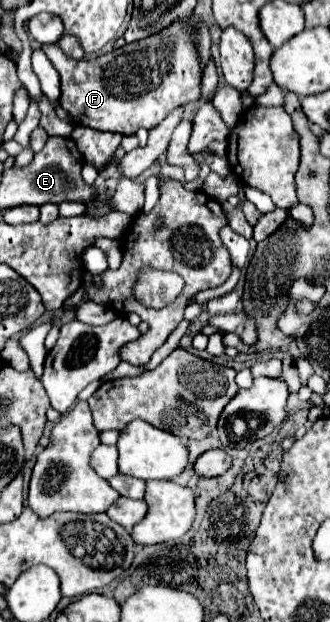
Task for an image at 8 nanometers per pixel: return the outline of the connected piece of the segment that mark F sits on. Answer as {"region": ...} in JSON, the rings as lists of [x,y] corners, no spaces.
{"region":[[[184,18],[174,20],[158,34],[92,60],[72,60],[58,46],[50,44],[42,46],[42,50],[60,74],[60,104],[76,126],[110,130],[124,136],[136,134],[138,128],[154,128],[174,108],[202,94],[200,46],[194,40],[194,30],[184,24]]]}

